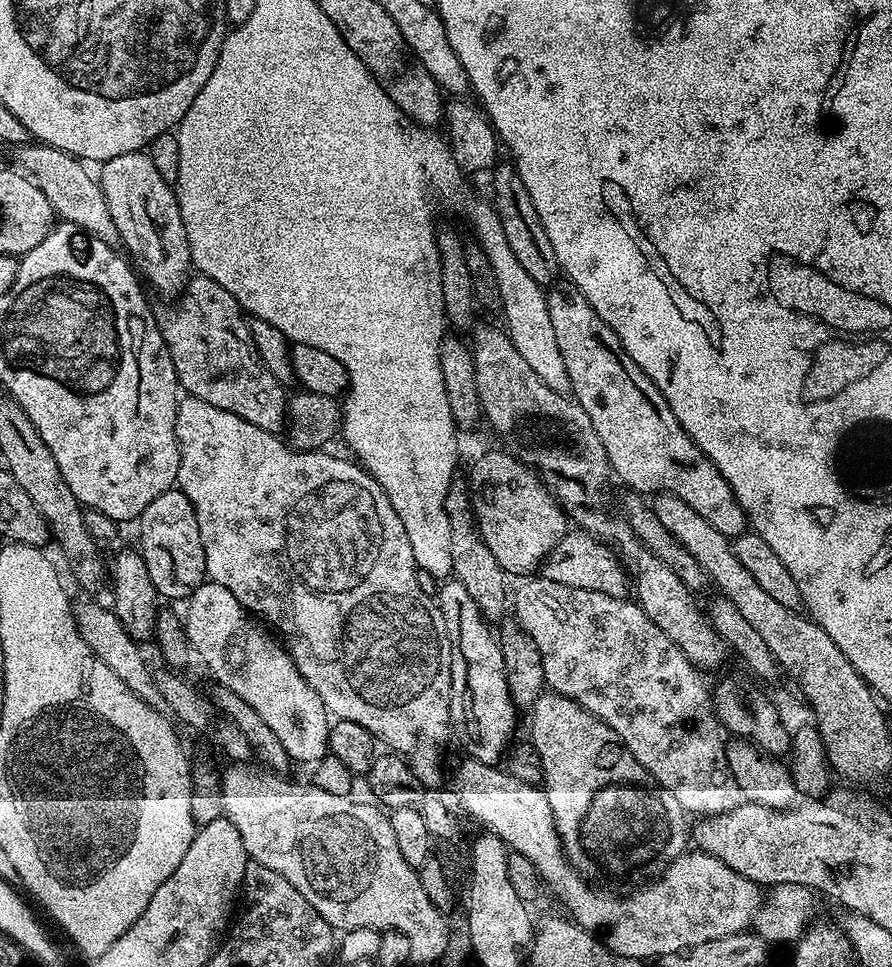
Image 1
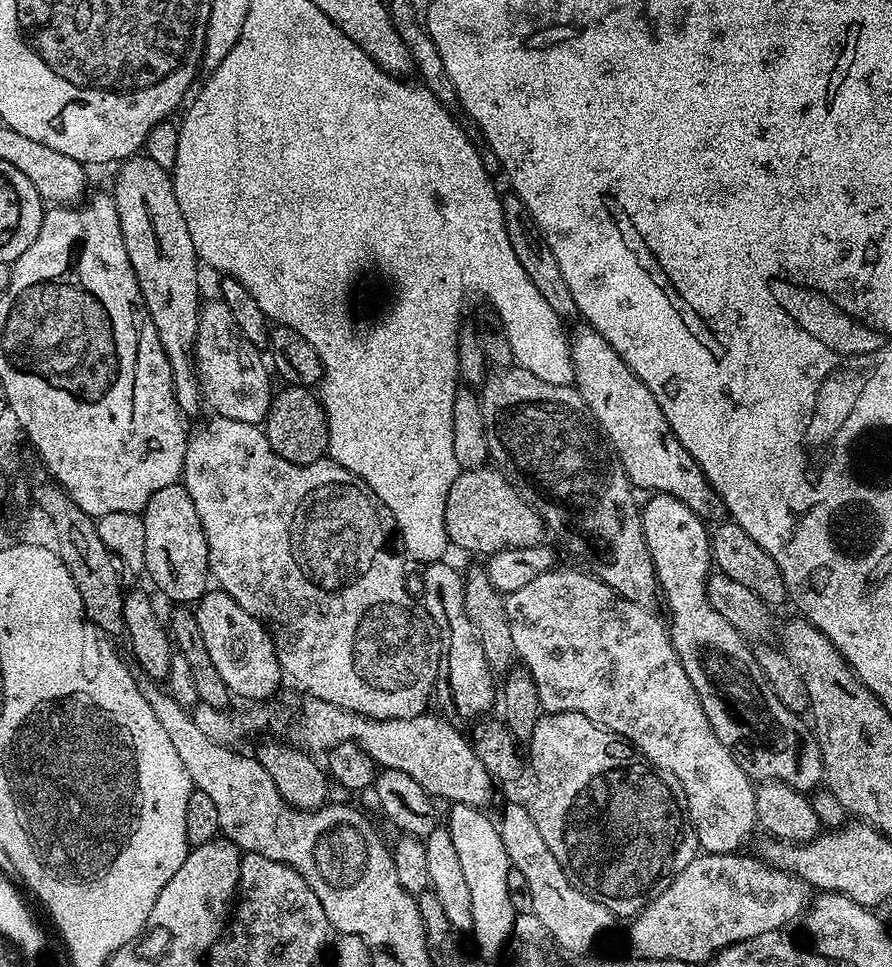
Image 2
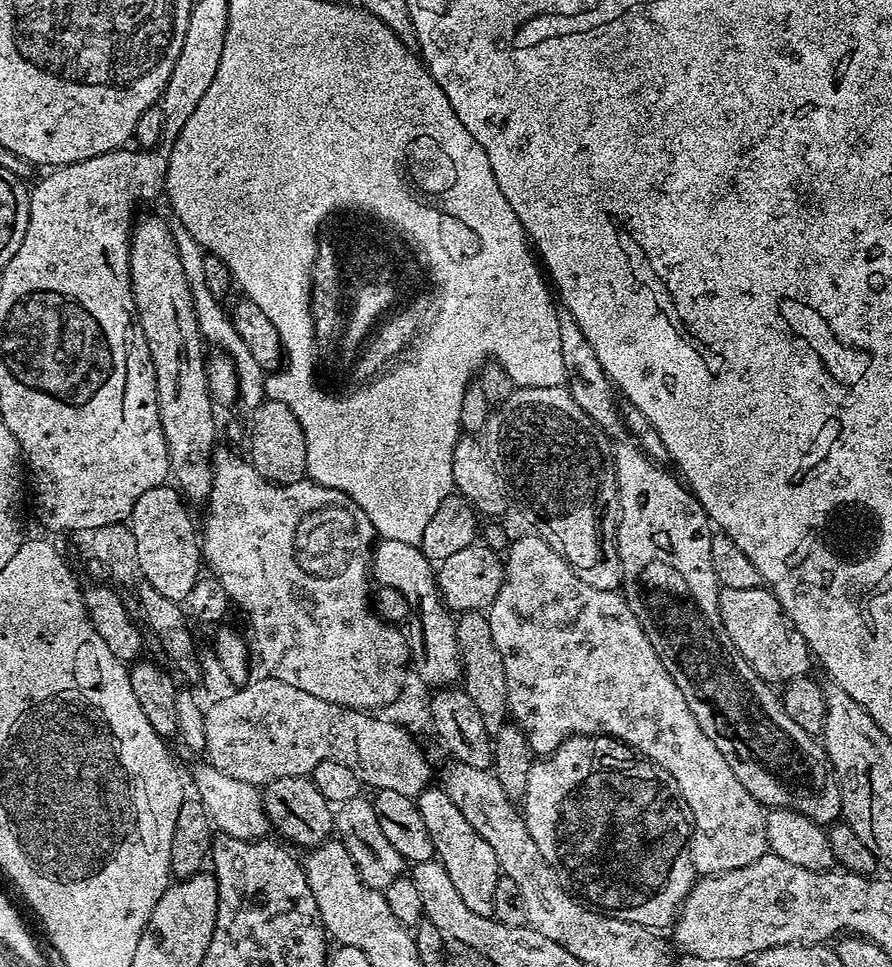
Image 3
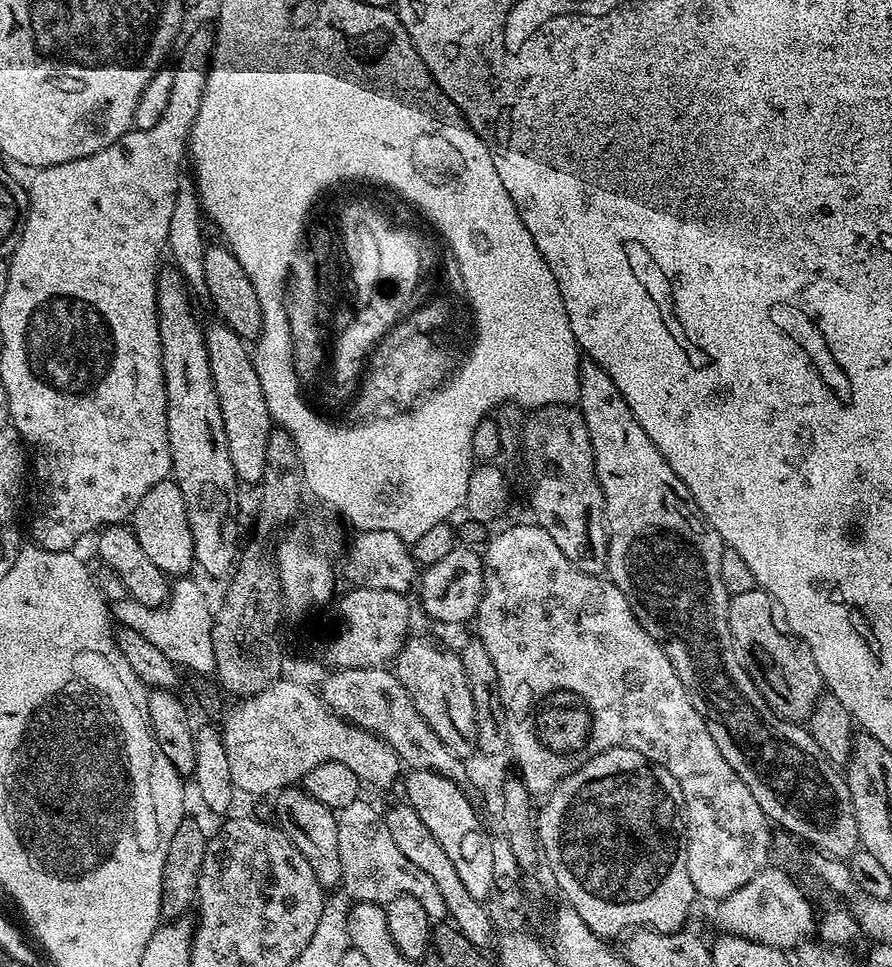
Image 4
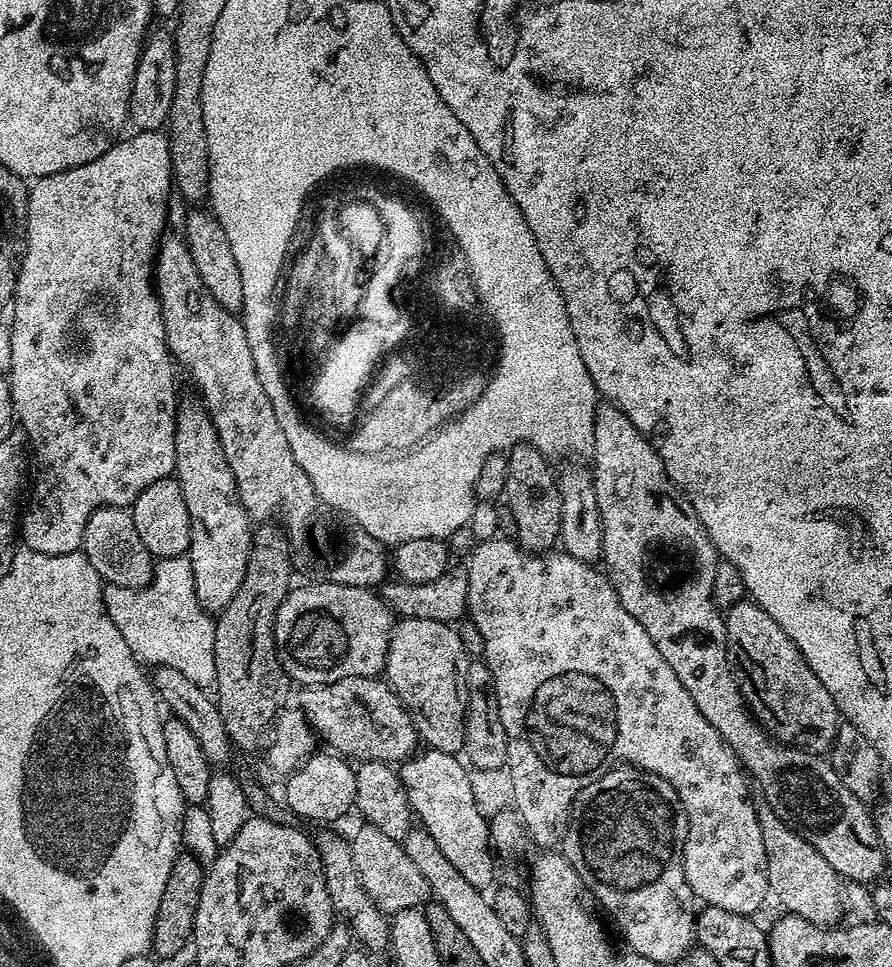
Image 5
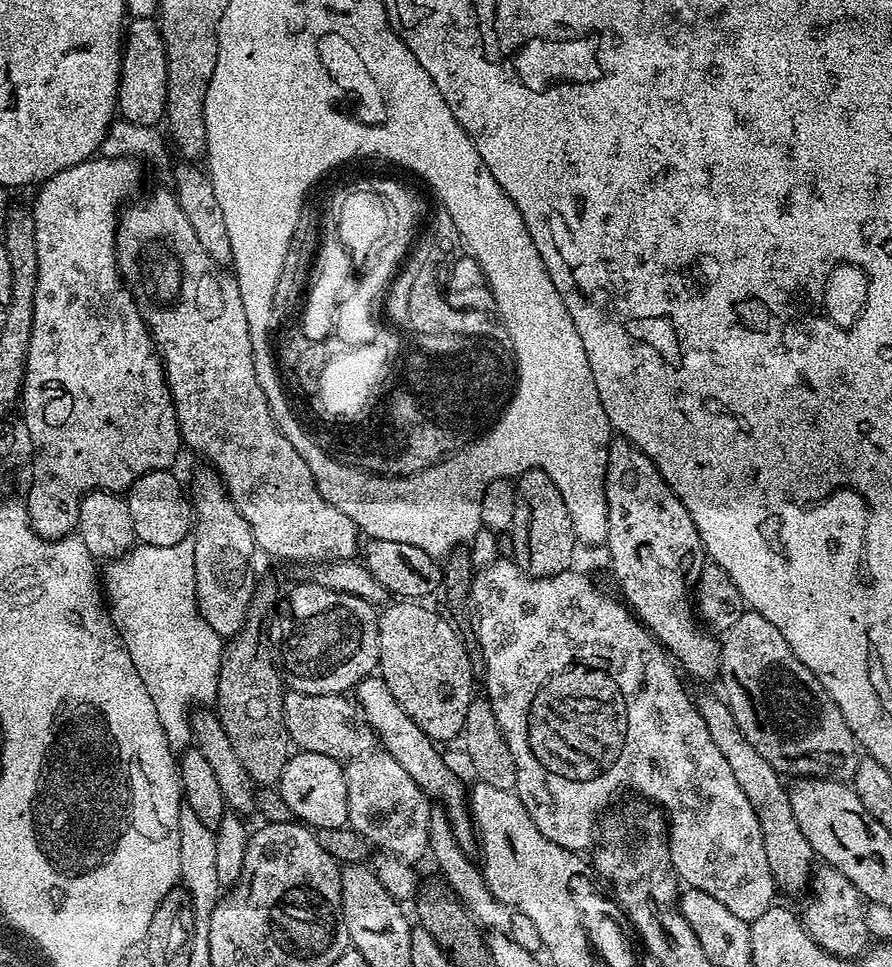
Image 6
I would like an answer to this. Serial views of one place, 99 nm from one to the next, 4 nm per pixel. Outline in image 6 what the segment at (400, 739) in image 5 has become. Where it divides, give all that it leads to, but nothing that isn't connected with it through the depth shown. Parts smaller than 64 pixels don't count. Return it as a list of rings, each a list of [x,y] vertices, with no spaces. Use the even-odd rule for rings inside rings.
[[[291,690],[284,694],[284,725],[288,739],[299,751],[326,754],[347,762],[353,756],[362,756],[377,747],[378,737],[364,721],[360,709],[347,695],[302,694]]]

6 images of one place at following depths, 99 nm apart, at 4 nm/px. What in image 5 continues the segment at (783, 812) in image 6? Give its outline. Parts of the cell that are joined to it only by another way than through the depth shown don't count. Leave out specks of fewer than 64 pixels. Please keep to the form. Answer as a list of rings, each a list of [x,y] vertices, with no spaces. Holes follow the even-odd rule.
[[[757,803],[756,813],[758,814],[758,826],[762,826],[762,842],[768,851],[769,893],[780,899],[785,913],[806,918],[806,922],[819,928],[837,927],[843,921],[840,919],[843,918],[844,912],[846,916],[846,896],[842,891],[842,878],[834,870],[834,866],[830,866],[830,862],[826,862],[826,858],[822,858],[822,854],[818,854],[818,850],[814,850],[814,846],[810,846],[810,842],[806,842],[806,838],[802,838],[797,829],[787,824],[782,818],[778,818],[778,814],[774,814],[774,810],[768,803]]]

